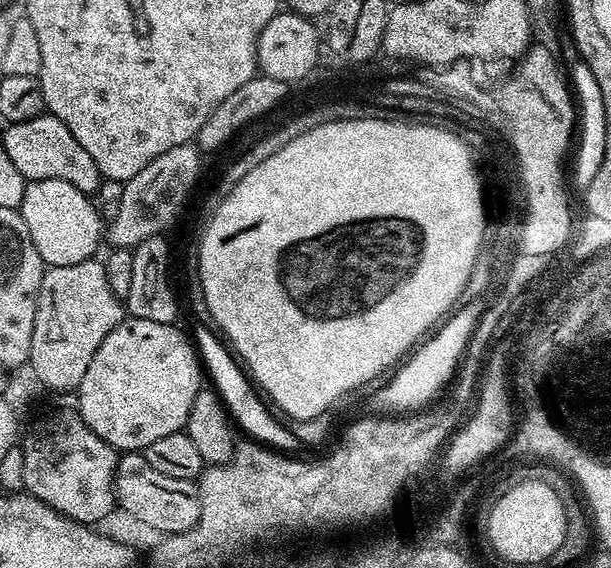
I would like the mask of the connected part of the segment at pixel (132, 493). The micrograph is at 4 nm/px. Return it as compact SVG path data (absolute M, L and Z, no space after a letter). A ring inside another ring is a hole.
M127 453L115 470L115 498L118 506L145 521L146 526L165 533L181 534L193 529L201 517L198 486L192 481L180 481L152 469L141 453Z

